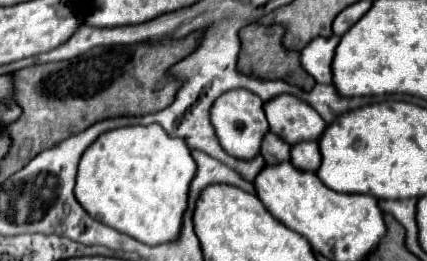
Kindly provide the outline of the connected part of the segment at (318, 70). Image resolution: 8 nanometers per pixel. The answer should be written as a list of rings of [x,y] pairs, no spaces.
[[[339,36],[329,38],[315,38],[301,50],[301,66],[321,84],[333,82],[331,62],[335,56],[335,48],[339,44]]]

